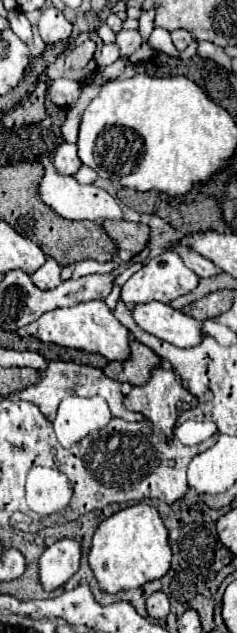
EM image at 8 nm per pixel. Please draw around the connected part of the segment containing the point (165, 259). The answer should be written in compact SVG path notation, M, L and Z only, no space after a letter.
M173 250L169 252L163 252L161 256L157 258L151 258L139 272L135 272L125 284L123 284L123 290L121 290L121 298L125 304L133 306L133 304L139 304L139 302L153 302L153 300L159 300L159 302L171 302L175 300L177 296L183 296L183 294L189 294L195 286L197 286L199 278L181 262L181 258L177 258L177 254Z

